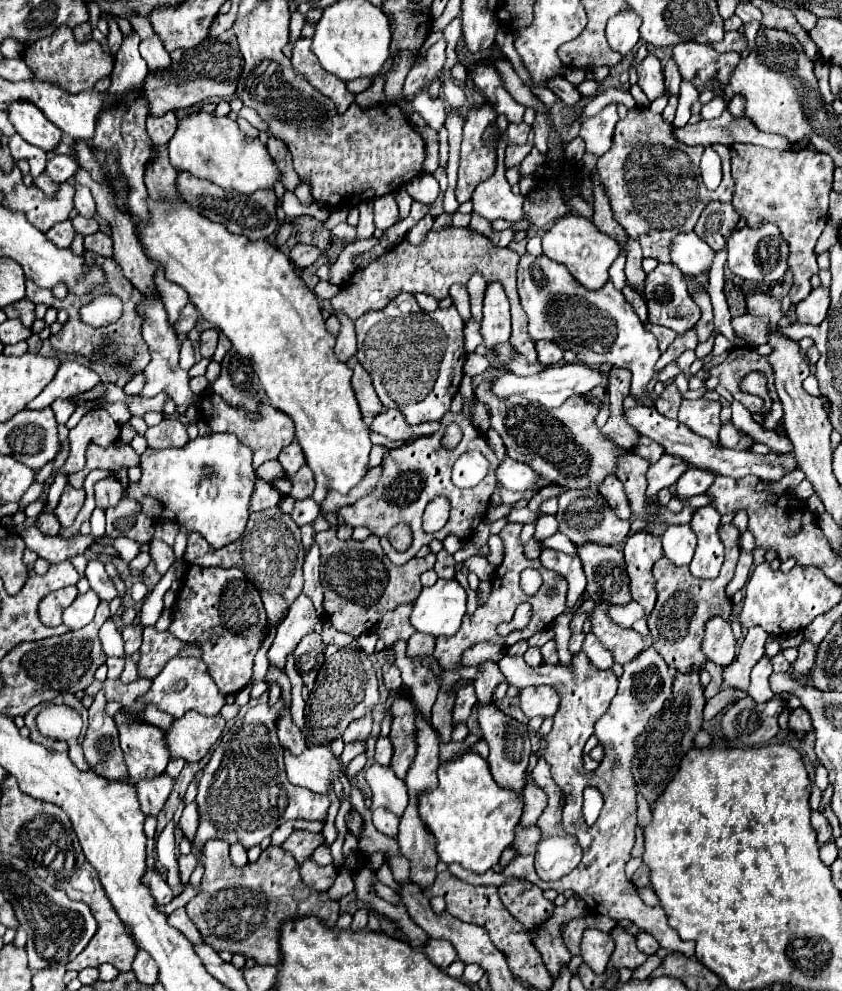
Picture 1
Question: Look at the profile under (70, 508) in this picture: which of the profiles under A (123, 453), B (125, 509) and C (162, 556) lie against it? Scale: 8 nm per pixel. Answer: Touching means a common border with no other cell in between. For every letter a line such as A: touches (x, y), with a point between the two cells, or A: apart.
A: touches (74, 487)
B: apart
C: apart

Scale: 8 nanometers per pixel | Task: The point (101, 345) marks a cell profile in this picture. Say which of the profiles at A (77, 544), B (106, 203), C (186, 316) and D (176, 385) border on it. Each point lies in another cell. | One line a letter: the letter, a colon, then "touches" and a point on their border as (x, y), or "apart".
A: apart
B: touches (127, 278)
C: apart
D: touches (142, 334)

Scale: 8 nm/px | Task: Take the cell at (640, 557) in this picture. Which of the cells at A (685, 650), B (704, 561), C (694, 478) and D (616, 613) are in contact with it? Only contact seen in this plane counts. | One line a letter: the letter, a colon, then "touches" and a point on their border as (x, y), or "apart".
A: touches (655, 586)
B: apart
C: apart
D: touches (640, 605)

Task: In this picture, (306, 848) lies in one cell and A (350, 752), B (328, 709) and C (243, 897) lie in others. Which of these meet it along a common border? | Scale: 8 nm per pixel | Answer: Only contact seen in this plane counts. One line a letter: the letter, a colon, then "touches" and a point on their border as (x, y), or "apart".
A: apart
B: apart
C: touches (290, 853)

